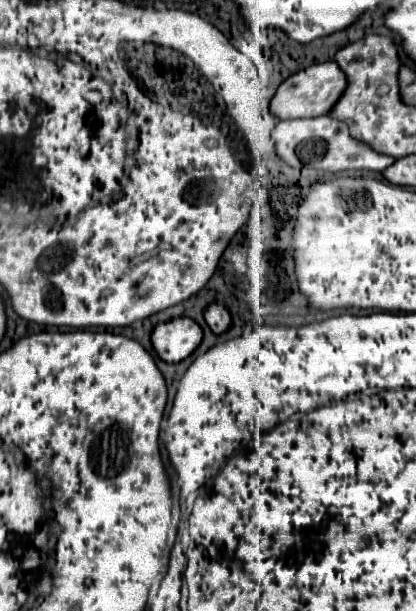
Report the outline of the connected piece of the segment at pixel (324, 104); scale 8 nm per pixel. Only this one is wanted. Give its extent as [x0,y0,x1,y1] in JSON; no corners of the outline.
[270,62,348,120]

